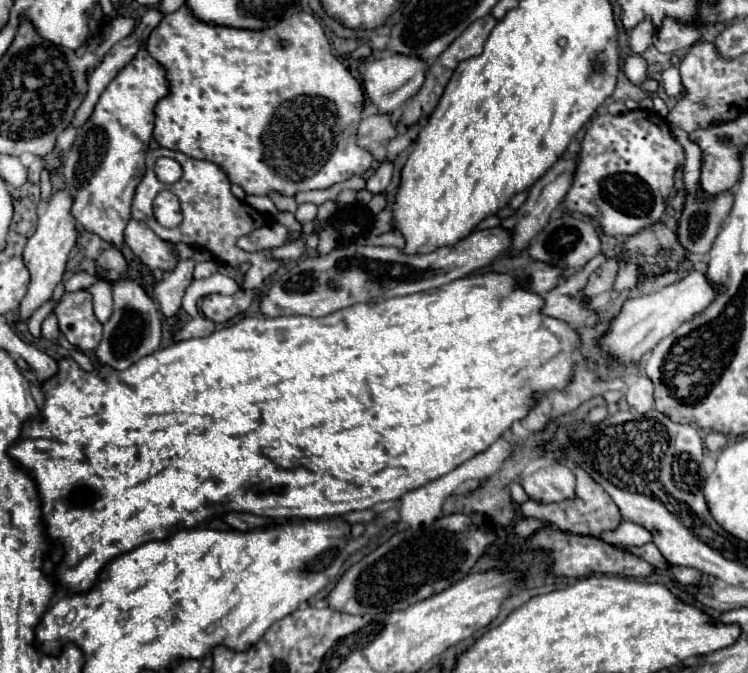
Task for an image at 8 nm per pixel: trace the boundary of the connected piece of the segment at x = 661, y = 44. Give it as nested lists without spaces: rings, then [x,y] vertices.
[[[664,19],[662,29],[654,35],[654,47],[662,53],[674,53],[678,49],[686,49],[698,41],[702,29],[696,23],[678,23],[674,19]]]

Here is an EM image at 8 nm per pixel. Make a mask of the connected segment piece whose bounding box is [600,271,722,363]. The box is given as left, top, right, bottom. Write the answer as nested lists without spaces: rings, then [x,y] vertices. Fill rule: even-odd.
[[[690,271],[684,279],[672,285],[666,285],[664,289],[656,293],[628,299],[620,315],[612,321],[610,333],[606,333],[606,337],[600,343],[608,353],[618,357],[618,363],[640,361],[644,355],[648,355],[656,347],[660,339],[668,337],[684,321],[690,321],[694,315],[710,307],[710,303],[714,303],[714,299],[718,297],[718,293],[722,293],[722,287],[710,283],[710,279],[706,279],[706,273]]]

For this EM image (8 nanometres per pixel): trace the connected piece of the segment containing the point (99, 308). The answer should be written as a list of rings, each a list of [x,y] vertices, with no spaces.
[[[100,279],[98,283],[94,283],[90,289],[92,299],[94,299],[94,313],[98,317],[100,323],[106,323],[108,317],[112,315],[112,287],[108,281]]]

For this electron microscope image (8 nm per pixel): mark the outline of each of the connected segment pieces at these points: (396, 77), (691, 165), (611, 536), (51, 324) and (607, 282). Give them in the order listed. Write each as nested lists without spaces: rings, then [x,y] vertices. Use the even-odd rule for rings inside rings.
[[[382,55],[374,59],[366,59],[360,65],[360,73],[364,79],[364,93],[366,97],[378,107],[380,113],[398,113],[406,99],[414,97],[418,93],[418,87],[424,83],[428,63],[422,63],[422,59],[410,59],[410,55]]]
[[[672,129],[674,137],[678,139],[678,143],[684,147],[686,151],[686,165],[682,171],[682,183],[684,183],[684,191],[686,191],[686,199],[684,199],[684,209],[680,215],[680,227],[678,227],[678,241],[682,243],[682,247],[686,247],[688,253],[698,253],[704,255],[710,251],[710,247],[714,245],[714,239],[720,231],[720,227],[724,225],[730,207],[732,207],[732,191],[722,191],[718,195],[706,195],[706,191],[702,191],[700,187],[700,169],[702,169],[702,149],[688,139],[688,133],[682,129]]]
[[[622,521],[614,531],[606,531],[602,535],[602,539],[606,543],[622,543],[622,545],[644,545],[652,541],[650,531],[646,531],[646,527],[638,525],[638,523],[630,523],[630,521]]]
[[[54,313],[48,315],[42,323],[42,339],[46,339],[46,341],[58,341],[60,339],[60,329],[58,329],[58,321],[56,321]]]
[[[616,257],[606,259],[606,261],[590,275],[588,285],[584,287],[584,293],[586,293],[590,299],[594,299],[596,295],[610,291],[612,285],[614,285],[616,273],[618,273],[618,259],[616,259]]]

